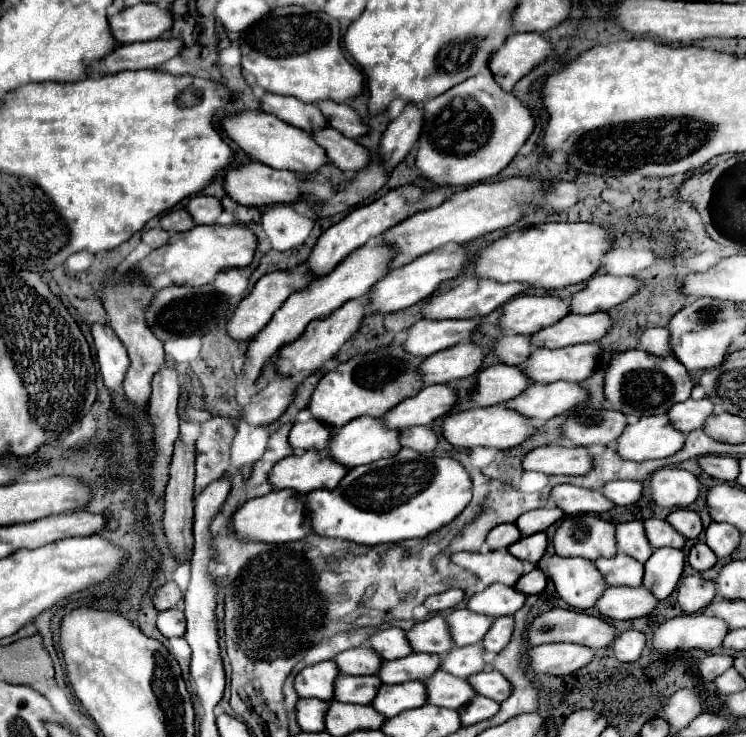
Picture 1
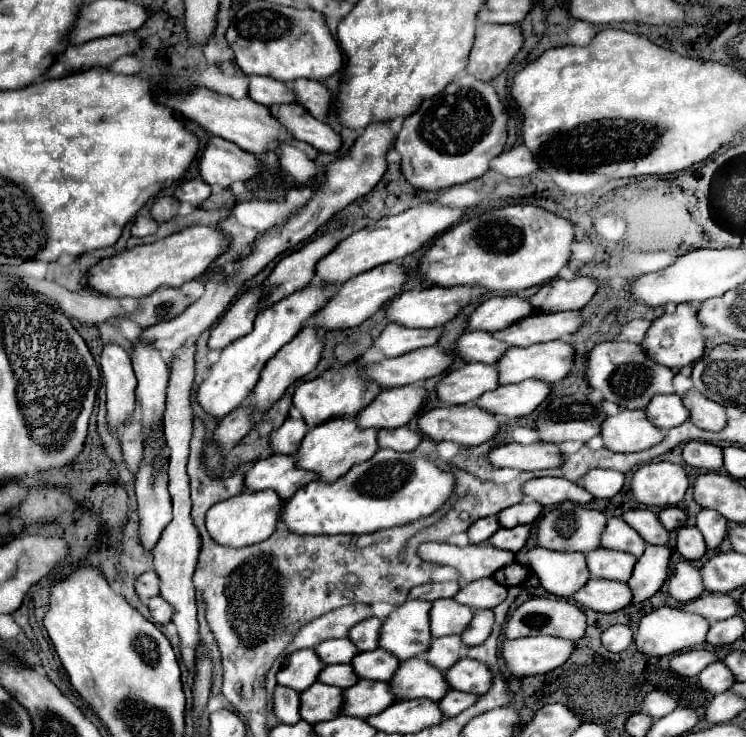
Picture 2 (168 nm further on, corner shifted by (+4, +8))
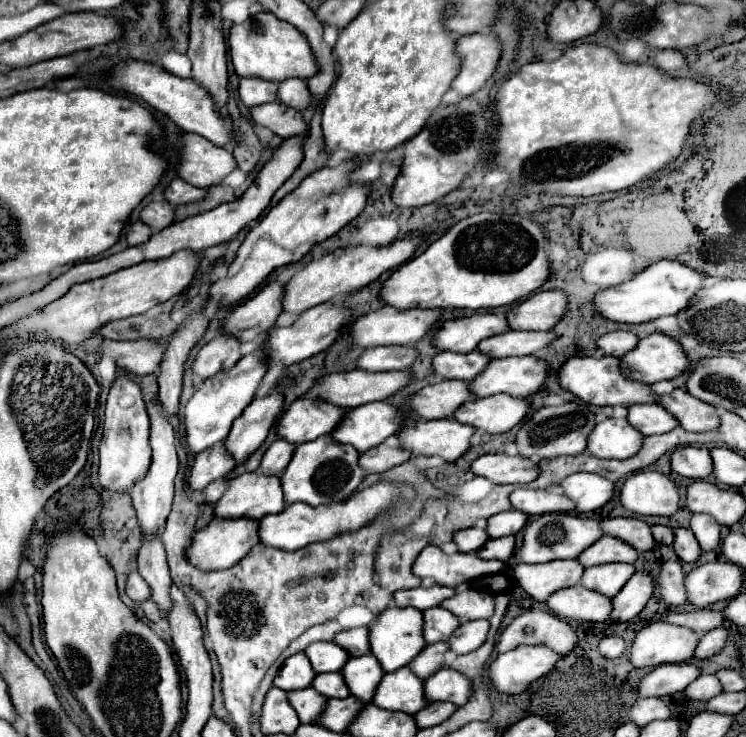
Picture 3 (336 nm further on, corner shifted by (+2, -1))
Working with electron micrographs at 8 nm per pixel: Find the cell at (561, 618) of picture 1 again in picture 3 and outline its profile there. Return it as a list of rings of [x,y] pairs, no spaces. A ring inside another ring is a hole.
[[[526,611],[502,631],[496,649],[506,653],[518,645],[546,645],[560,655],[568,655],[576,643],[576,631],[560,617],[546,611]]]

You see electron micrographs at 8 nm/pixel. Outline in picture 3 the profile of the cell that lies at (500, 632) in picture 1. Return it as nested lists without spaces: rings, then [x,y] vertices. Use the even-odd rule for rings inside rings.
[[[476,619],[476,621],[470,621],[470,623],[462,623],[458,627],[458,631],[452,635],[452,639],[448,641],[450,649],[458,655],[476,651],[478,647],[484,645],[484,641],[488,637],[488,629],[490,629],[490,623],[486,619]]]

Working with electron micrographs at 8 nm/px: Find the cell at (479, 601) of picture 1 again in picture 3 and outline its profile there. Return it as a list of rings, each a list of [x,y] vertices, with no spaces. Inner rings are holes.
[[[464,589],[464,591],[458,591],[454,599],[446,599],[442,607],[452,611],[460,621],[490,619],[494,613],[494,595],[486,591]]]

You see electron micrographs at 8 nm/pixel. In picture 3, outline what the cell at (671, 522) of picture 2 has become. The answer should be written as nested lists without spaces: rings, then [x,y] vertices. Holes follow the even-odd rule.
[[[654,525],[652,527],[652,535],[658,543],[664,543],[664,545],[672,545],[674,543],[674,529],[672,527],[666,527],[666,525]]]

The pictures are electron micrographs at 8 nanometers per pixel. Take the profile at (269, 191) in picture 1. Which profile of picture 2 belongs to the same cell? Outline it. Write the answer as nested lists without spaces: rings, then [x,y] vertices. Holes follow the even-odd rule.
[[[210,136],[198,162],[198,170],[202,180],[210,186],[218,184],[228,188],[236,180],[244,182],[254,178],[260,172],[260,162],[254,154],[238,148],[234,142]]]

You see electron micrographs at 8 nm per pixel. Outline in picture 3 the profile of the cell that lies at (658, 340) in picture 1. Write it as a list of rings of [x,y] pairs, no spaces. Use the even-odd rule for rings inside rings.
[[[612,331],[602,335],[596,345],[600,347],[600,351],[604,355],[614,355],[614,357],[624,357],[626,353],[630,353],[636,345],[638,345],[638,335],[630,333],[630,331]]]

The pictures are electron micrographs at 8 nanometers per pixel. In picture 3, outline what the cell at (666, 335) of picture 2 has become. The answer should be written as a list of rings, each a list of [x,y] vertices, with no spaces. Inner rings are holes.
[[[652,333],[640,339],[638,347],[622,357],[622,369],[626,369],[626,375],[644,383],[674,379],[688,371],[688,367],[690,359],[682,345],[664,333]]]

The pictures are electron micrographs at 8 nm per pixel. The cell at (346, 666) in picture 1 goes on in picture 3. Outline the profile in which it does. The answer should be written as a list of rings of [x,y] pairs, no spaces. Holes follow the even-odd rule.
[[[312,643],[304,651],[314,667],[316,673],[330,673],[330,671],[340,671],[340,667],[348,661],[348,653],[336,645],[336,643]]]

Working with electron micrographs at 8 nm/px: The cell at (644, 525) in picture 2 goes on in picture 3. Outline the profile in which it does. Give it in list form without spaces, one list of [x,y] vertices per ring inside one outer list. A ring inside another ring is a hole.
[[[604,519],[600,523],[606,535],[614,535],[626,541],[636,551],[650,551],[656,545],[650,527],[642,519]]]

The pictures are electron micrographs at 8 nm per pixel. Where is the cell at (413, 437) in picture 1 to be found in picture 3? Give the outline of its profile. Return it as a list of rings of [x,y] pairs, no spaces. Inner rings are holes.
[[[382,443],[370,451],[364,451],[358,463],[362,469],[366,469],[366,473],[384,473],[396,465],[406,463],[410,457],[412,453],[404,451],[400,445]]]

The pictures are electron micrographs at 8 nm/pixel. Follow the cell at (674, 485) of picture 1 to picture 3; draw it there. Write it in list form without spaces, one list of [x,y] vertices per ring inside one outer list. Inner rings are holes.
[[[640,471],[626,479],[620,501],[636,515],[674,515],[680,509],[680,491],[664,473]]]

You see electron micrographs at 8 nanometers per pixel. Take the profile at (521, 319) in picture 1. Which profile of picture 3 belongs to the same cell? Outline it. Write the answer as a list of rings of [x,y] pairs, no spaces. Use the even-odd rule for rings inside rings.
[[[474,313],[472,317],[446,321],[434,335],[434,345],[442,351],[470,353],[482,339],[510,331],[508,319],[496,313]]]

